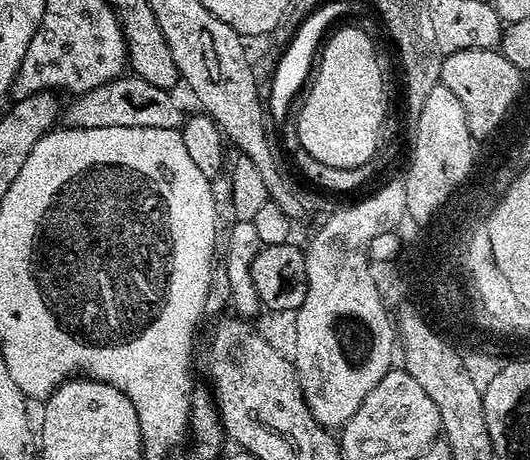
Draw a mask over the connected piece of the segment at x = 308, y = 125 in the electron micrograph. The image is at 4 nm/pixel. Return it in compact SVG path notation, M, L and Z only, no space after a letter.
M340 26L325 39L318 53L318 57L321 60L321 66L320 68L315 69L314 75L311 77L310 83L303 93L302 101L304 100L304 105L301 106L300 113L298 113L299 108L295 113L295 116L297 116L294 131L298 133L298 135L304 136L302 147L306 150L306 154L318 158L318 162L326 162L326 166L338 166L344 168L358 167L362 166L367 160L376 155L377 145L380 144L382 137L382 130L380 130L380 127L384 124L384 80L386 80L386 76L379 68L379 58L377 56L378 48L374 45L376 45L374 40L367 37L357 26Z

